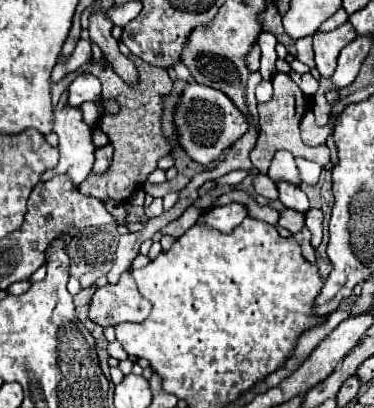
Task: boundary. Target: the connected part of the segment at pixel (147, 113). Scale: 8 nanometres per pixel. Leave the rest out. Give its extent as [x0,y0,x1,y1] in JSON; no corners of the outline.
[53,42,173,201]

